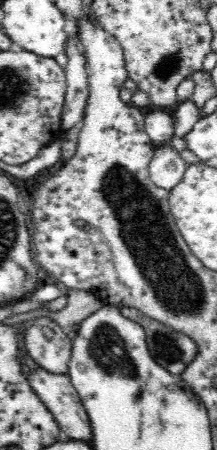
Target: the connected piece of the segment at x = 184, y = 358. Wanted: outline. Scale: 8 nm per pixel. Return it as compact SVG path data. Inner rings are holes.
M123 306L120 311L145 329L150 355L172 375L182 375L198 357L198 344L183 331L174 331L132 307Z

